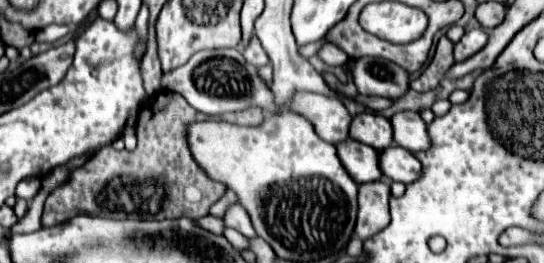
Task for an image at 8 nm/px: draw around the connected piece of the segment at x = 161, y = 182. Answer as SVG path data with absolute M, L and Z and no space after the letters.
M160 92L156 96L152 96L144 108L140 108L140 116L138 116L138 126L136 126L136 134L138 134L138 146L136 150L114 150L114 148L102 148L100 152L96 152L96 156L92 156L84 166L74 168L70 172L70 178L58 186L54 192L50 192L50 196L46 198L44 204L44 216L42 216L42 224L54 226L56 222L64 222L68 218L72 218L74 214L88 214L88 216L100 216L100 218L132 218L132 220L166 220L166 218L180 218L180 216L190 216L190 218L202 218L208 214L210 206L224 196L226 186L222 182L216 182L212 178L208 178L208 174L196 164L190 146L188 146L188 126L194 122L204 122L210 116L202 114L198 110L194 110L180 94L176 92Z

